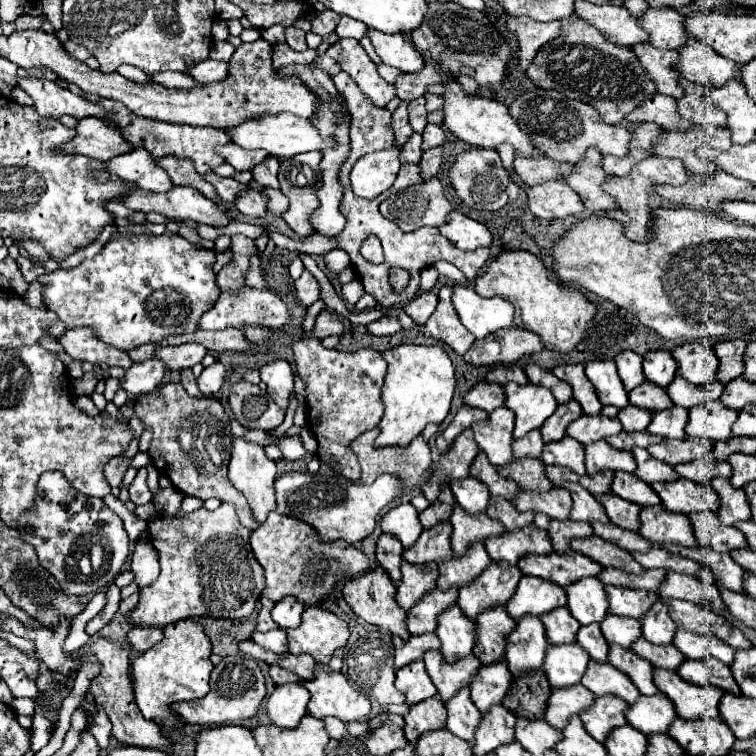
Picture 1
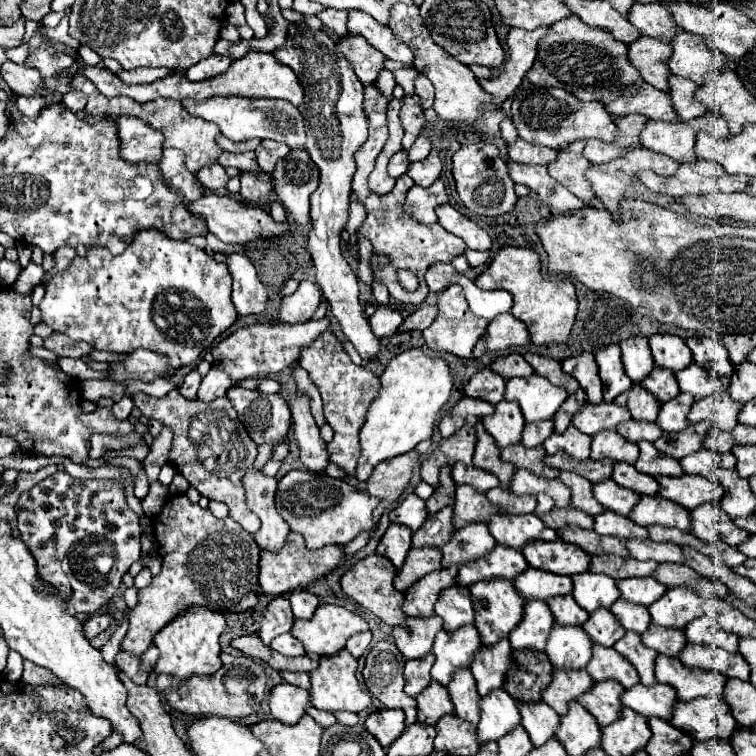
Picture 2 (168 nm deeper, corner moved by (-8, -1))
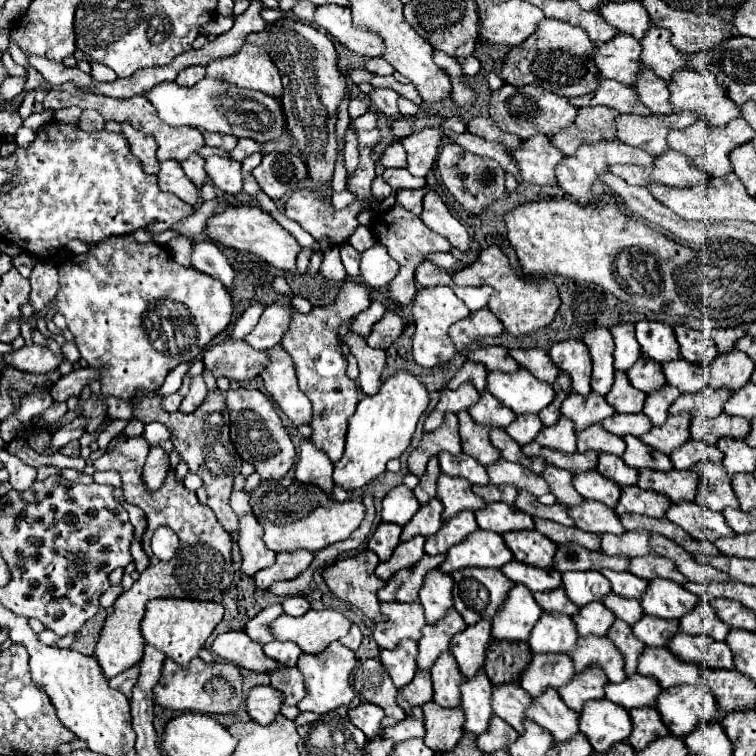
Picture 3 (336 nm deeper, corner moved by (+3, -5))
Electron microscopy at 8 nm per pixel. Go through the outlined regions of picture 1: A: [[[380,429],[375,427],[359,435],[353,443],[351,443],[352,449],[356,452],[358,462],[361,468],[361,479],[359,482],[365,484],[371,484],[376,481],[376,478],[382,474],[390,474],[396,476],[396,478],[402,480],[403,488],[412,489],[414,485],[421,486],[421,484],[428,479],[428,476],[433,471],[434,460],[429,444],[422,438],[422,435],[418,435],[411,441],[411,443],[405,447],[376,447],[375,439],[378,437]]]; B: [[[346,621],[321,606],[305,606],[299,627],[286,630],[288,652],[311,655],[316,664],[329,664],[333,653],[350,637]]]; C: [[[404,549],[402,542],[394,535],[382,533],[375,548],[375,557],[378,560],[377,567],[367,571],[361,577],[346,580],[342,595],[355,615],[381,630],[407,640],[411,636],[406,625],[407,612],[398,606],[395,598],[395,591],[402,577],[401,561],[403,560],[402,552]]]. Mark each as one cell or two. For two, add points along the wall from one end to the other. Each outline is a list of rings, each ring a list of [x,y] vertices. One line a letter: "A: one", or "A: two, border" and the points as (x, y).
A: one
B: one
C: two, border (378, 564), (388, 575), (396, 586)

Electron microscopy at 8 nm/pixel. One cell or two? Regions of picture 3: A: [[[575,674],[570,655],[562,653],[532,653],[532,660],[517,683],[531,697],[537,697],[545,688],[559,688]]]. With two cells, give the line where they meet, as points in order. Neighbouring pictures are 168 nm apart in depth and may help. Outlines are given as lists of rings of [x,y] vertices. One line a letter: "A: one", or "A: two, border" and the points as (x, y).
A: one

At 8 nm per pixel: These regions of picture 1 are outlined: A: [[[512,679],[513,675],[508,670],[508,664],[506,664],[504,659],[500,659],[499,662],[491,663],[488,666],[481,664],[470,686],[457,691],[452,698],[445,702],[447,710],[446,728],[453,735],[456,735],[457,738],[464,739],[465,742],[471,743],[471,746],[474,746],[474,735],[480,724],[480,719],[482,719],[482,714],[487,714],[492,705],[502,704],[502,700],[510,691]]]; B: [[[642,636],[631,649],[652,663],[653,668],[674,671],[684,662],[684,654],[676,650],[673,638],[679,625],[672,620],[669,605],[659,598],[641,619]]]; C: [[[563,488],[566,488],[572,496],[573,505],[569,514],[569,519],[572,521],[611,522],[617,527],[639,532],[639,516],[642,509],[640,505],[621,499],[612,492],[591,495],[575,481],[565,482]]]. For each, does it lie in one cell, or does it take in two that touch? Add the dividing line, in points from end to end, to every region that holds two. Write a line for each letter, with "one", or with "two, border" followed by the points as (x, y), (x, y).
A: two, border (468, 687), (469, 698), (481, 714)
B: two, border (642, 636), (649, 642), (659, 645), (665, 645), (668, 642), (672, 643)
C: two, border (595, 496), (604, 509), (610, 521)

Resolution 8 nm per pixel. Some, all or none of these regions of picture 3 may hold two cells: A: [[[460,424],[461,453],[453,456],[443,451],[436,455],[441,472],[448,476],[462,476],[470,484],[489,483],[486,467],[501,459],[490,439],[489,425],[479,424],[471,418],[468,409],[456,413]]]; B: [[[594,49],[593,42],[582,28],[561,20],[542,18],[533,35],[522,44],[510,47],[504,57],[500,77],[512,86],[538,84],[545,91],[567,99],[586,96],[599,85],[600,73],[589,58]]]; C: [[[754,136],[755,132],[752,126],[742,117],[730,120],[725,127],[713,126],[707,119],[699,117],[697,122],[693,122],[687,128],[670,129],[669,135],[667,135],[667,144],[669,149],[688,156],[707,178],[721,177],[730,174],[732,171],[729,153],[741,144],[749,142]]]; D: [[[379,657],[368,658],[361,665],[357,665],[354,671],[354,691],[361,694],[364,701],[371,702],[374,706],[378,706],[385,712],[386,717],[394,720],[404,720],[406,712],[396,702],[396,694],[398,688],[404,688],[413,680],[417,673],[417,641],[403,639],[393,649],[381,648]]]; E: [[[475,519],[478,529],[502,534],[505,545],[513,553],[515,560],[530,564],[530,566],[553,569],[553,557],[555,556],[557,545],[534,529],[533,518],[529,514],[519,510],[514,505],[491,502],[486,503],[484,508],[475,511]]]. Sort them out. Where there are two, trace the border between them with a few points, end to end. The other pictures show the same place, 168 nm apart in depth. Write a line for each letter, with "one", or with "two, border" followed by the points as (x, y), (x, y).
A: two, border (461, 451), (472, 455), (481, 464), (486, 466)
B: one
C: one
D: two, border (379, 657), (380, 664), (397, 688)
E: two, border (533, 529), (506, 531), (502, 535)

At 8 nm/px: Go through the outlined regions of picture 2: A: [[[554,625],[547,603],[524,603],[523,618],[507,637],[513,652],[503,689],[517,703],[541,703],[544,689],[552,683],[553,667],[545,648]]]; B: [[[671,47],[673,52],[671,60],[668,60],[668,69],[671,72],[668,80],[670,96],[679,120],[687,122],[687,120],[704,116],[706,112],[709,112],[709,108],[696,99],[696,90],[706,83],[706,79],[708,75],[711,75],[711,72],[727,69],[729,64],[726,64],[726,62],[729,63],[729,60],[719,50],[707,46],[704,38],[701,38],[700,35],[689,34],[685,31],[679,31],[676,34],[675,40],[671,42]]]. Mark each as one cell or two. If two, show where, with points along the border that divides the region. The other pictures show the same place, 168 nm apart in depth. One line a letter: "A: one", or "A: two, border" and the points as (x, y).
A: two, border (513, 650), (529, 648), (544, 651)
B: two, border (671, 75), (685, 76), (698, 86)

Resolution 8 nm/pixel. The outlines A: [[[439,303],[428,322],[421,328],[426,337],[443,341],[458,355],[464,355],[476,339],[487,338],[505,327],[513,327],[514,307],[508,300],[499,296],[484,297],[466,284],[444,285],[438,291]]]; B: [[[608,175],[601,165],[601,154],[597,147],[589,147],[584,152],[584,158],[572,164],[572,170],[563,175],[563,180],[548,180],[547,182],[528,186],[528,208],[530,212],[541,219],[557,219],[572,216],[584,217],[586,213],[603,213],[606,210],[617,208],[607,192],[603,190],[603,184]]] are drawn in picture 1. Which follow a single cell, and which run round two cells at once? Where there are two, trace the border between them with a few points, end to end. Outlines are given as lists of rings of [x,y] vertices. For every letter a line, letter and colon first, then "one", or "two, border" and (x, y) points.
A: two, border (451, 285), (450, 300), (452, 306), (461, 323), (476, 338)
B: two, border (562, 181), (579, 197), (585, 206), (586, 212)

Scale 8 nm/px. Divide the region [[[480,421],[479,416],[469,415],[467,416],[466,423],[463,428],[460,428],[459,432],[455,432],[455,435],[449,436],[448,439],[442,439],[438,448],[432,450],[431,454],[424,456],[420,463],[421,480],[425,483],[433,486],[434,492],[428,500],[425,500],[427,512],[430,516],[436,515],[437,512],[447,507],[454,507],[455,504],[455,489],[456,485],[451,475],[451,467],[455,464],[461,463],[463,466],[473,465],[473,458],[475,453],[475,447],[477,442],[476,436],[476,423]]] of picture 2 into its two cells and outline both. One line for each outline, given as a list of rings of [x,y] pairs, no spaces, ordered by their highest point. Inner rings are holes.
[[[467,416],[466,423],[459,432],[455,432],[455,435],[449,436],[448,439],[442,439],[438,448],[422,458],[419,474],[423,482],[436,489],[440,485],[439,475],[443,466],[454,467],[458,463],[463,466],[473,465],[478,421],[480,421],[479,416]]]
[[[443,466],[439,475],[440,485],[428,500],[425,500],[427,512],[430,516],[447,507],[454,507],[456,485],[451,475],[451,467]]]

